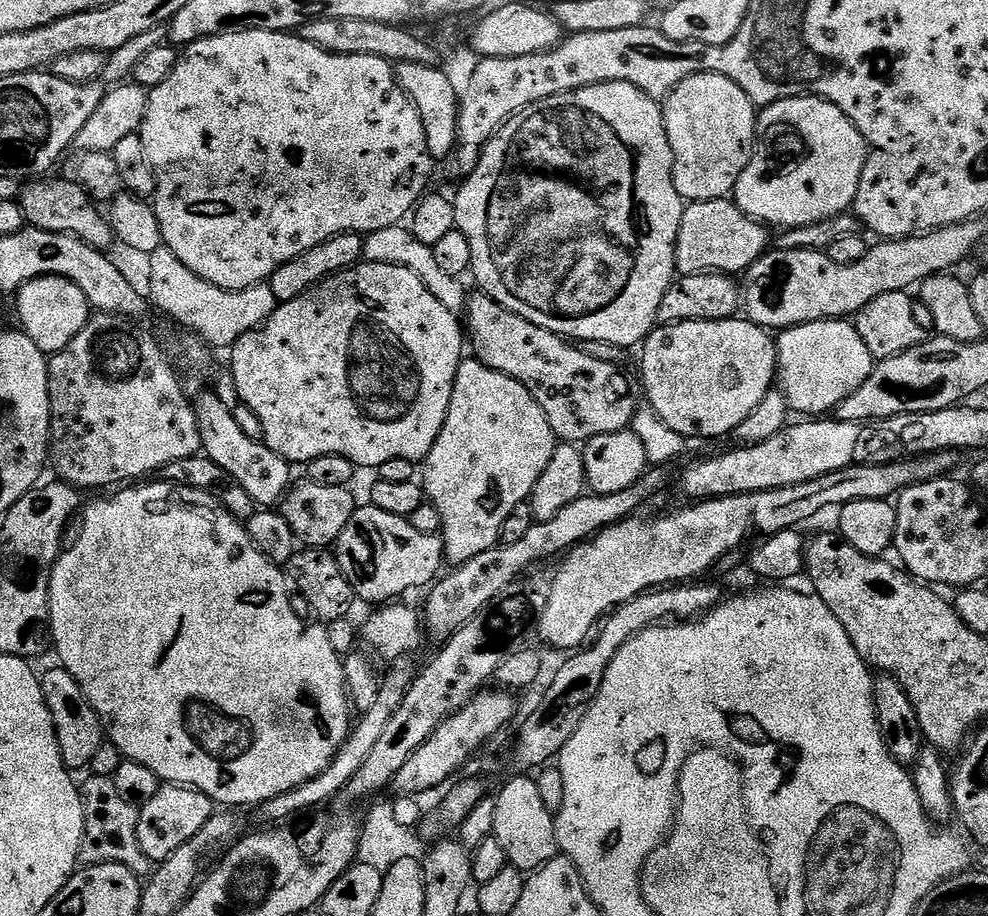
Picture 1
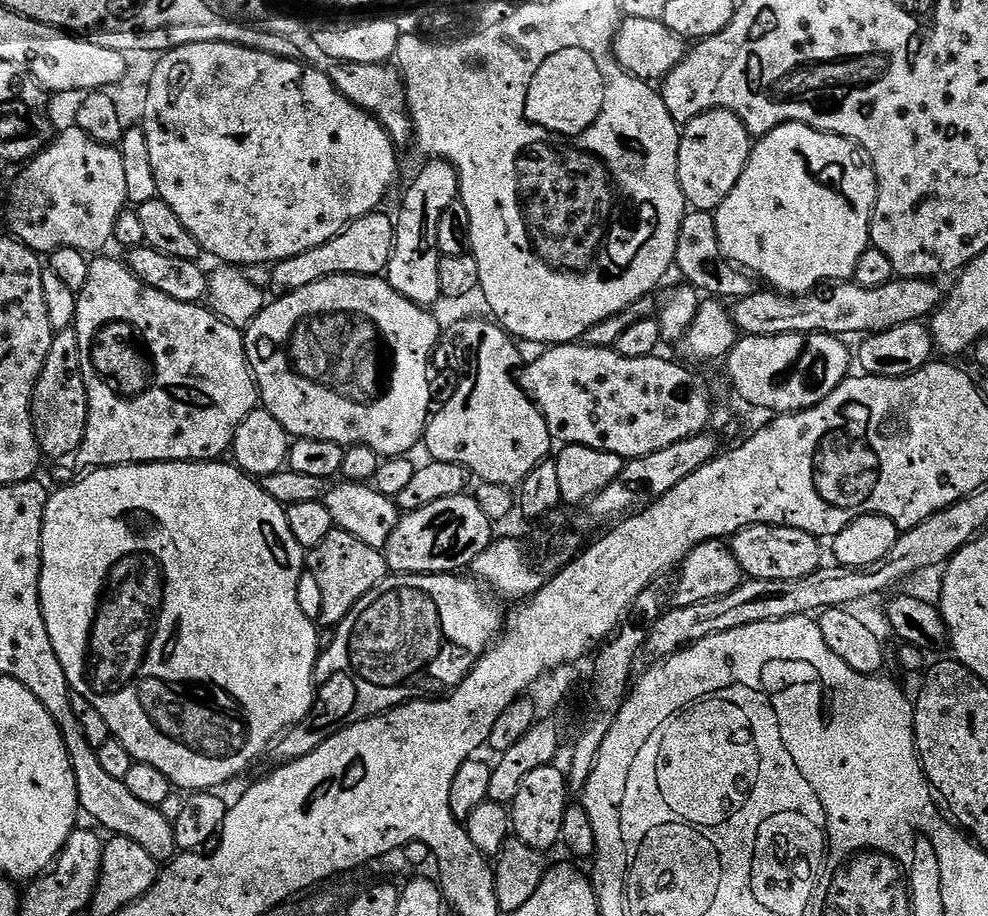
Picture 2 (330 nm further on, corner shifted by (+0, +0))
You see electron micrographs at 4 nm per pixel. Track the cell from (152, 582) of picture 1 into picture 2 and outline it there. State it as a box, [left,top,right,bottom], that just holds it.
[40,460,320,790]

